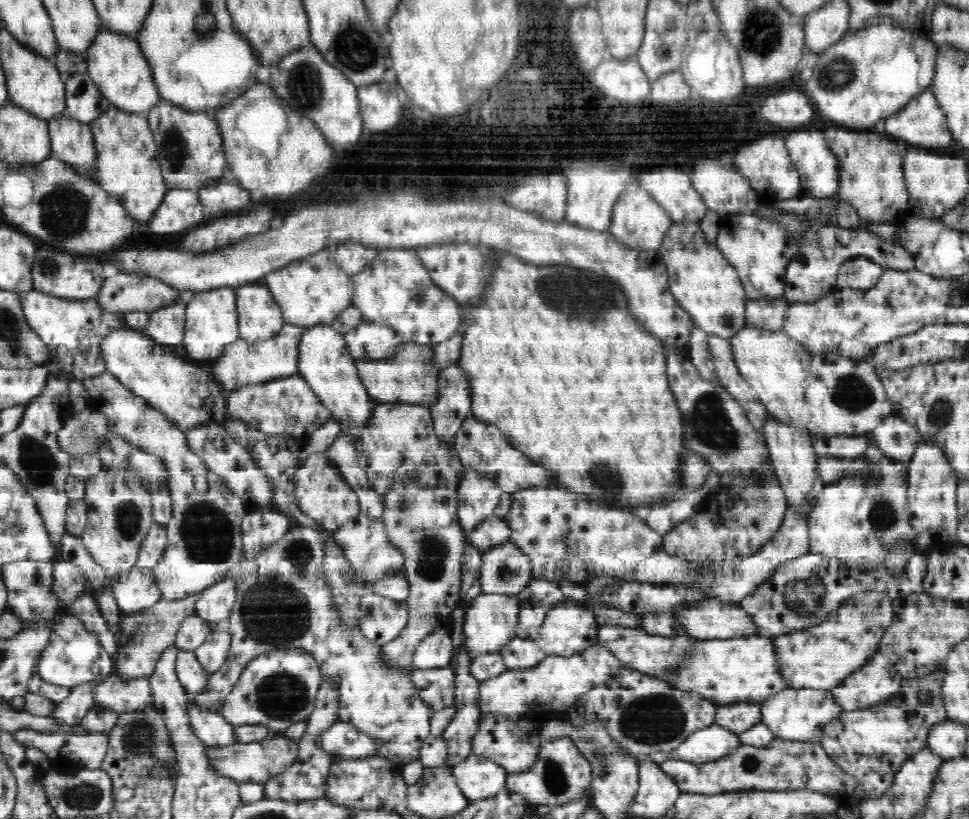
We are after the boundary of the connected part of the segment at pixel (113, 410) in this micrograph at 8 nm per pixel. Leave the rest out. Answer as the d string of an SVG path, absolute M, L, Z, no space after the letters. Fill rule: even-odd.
M110 371L98 376L82 379L86 393L90 396L87 409L105 414L109 430L122 435L124 440L142 449L148 454L157 456L164 462L168 474L168 489L173 502L172 516L167 525L168 544L164 554L153 568L153 575L162 600L183 600L190 594L202 592L208 587L224 579L228 572L235 571L236 564L243 558L243 528L242 521L247 515L242 498L236 497L226 486L224 479L210 471L196 452L187 445L186 434L178 426L168 421L168 418L158 410L150 407L144 398L136 396L124 386ZM196 476L205 476L208 490L200 493L194 487Z

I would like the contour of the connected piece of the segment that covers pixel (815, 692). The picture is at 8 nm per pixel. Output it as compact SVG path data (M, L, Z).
M784 688L778 694L768 697L759 703L761 708L761 722L785 741L800 741L818 743L833 729L834 722L839 720L842 706L828 689L814 688Z

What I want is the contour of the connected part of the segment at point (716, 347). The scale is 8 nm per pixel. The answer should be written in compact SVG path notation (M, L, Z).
M708 334L707 345L711 352L710 356L718 380L744 410L748 410L747 418L749 422L762 437L762 430L764 430L764 425L767 424L767 410L764 410L764 406L758 403L758 396L752 391L752 387L743 375L739 373L739 367L735 365L734 349L731 342L729 339L720 338L715 334Z

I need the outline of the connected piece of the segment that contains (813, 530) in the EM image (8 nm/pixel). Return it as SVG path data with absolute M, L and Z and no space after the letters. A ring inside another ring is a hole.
M872 431L865 436L869 447L861 457L872 460L878 480L850 477L826 484L818 505L807 516L809 552L839 558L863 570L880 567L889 548L900 540L909 540L917 546L914 528L908 521L906 465L886 457L873 440Z

